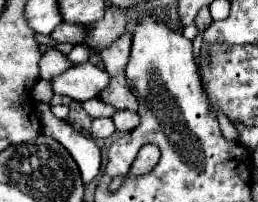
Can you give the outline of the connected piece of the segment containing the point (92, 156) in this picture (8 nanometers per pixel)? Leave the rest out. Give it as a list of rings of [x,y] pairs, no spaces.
[[[48,104],[38,106],[38,116],[42,122],[44,134],[58,140],[72,154],[72,158],[76,160],[76,164],[82,172],[84,184],[90,184],[100,172],[100,148],[98,148],[98,144],[92,138],[86,138],[84,134],[80,134],[78,130],[68,126],[66,122],[62,122],[60,118],[56,118],[50,112]]]

